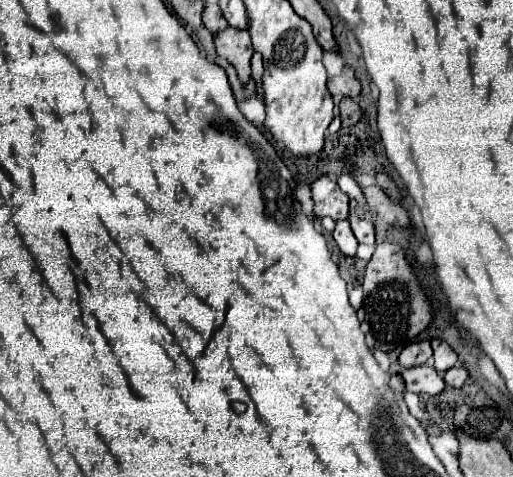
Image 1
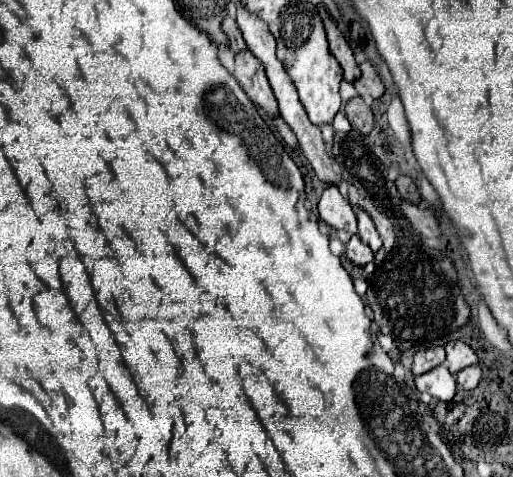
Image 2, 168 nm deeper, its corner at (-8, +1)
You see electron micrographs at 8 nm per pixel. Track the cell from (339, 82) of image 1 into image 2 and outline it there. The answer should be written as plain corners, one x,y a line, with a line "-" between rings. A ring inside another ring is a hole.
365,61
359,65
361,67
361,79
357,79
353,85
359,91
359,95
371,95
373,99
379,99
385,93
385,85
377,73
377,69
373,67
371,61

